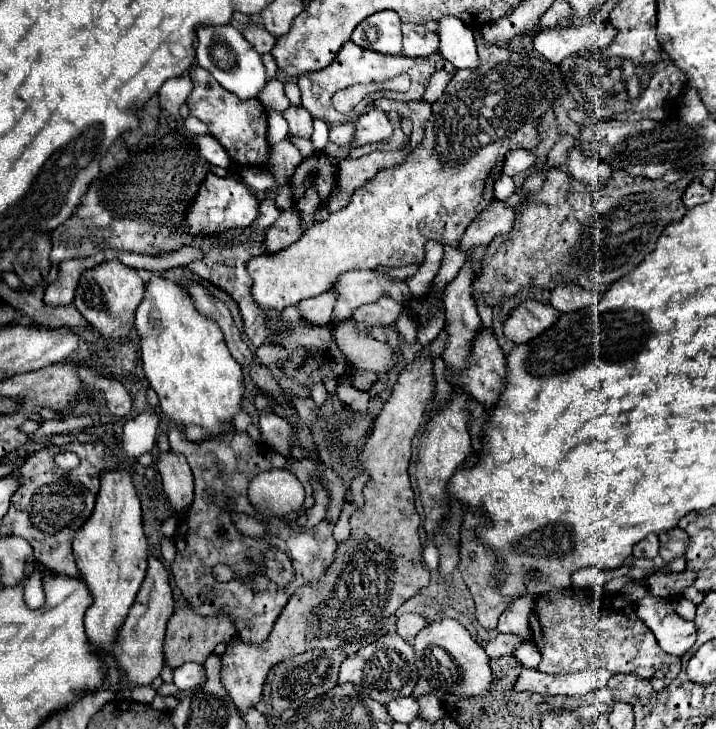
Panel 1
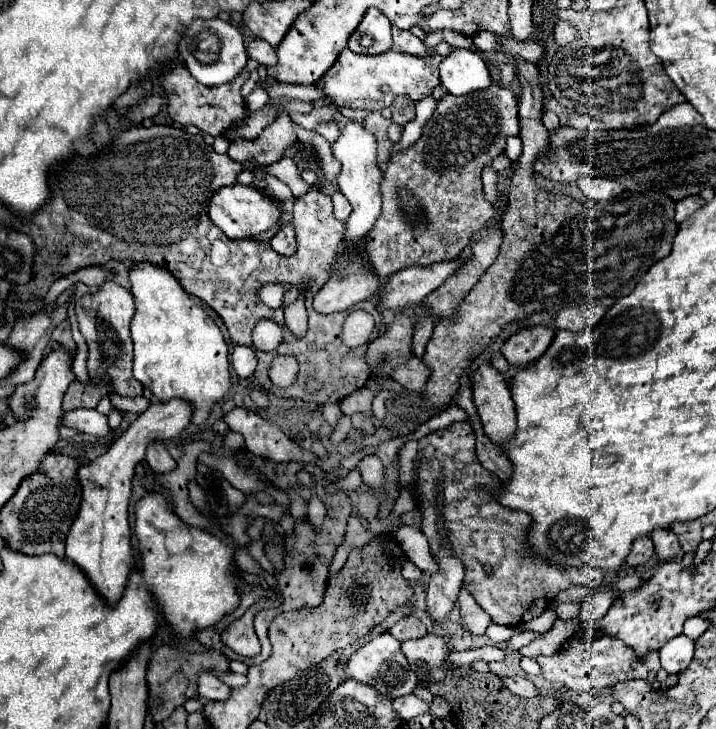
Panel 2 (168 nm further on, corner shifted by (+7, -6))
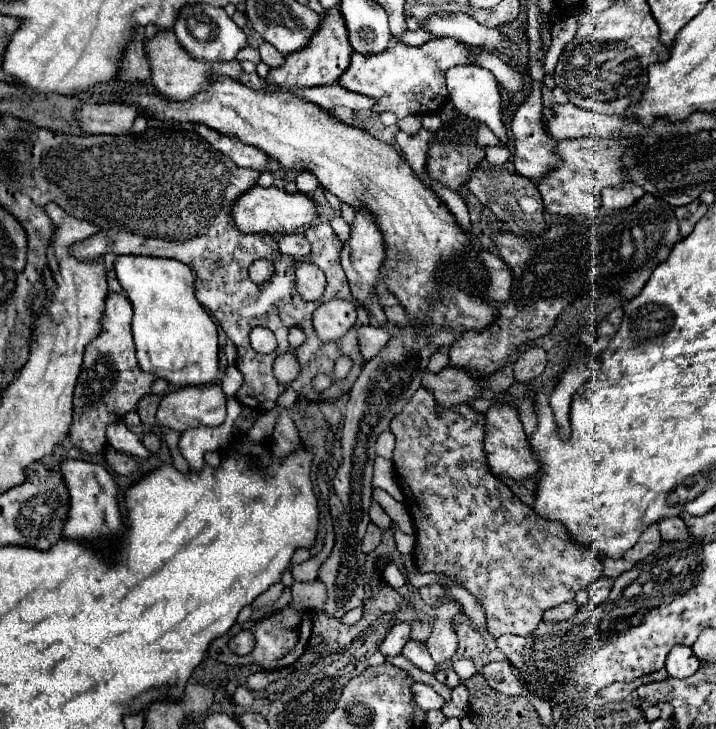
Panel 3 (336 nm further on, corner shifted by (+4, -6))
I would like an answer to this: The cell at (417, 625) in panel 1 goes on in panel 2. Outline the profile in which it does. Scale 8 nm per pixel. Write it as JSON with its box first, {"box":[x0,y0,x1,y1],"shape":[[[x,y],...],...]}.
{"box":[389,616,427,642],"shape":[[[413,616],[409,618],[401,618],[395,626],[391,626],[389,630],[399,642],[405,642],[405,640],[411,640],[411,638],[421,638],[427,634],[427,628]]]}

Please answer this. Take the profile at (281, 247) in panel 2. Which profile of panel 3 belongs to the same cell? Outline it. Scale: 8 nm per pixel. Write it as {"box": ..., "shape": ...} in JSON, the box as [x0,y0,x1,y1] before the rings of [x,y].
{"box":[280,234,310,258],"shape":[[[286,234],[280,238],[280,252],[294,256],[294,258],[304,258],[310,252],[310,244],[304,234]]]}

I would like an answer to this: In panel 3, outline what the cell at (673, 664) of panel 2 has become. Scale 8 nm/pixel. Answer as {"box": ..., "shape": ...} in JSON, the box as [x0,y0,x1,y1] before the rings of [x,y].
{"box":[666,646,700,678],"shape":[[[674,646],[666,658],[666,670],[672,678],[688,678],[698,670],[700,662],[688,646]]]}

